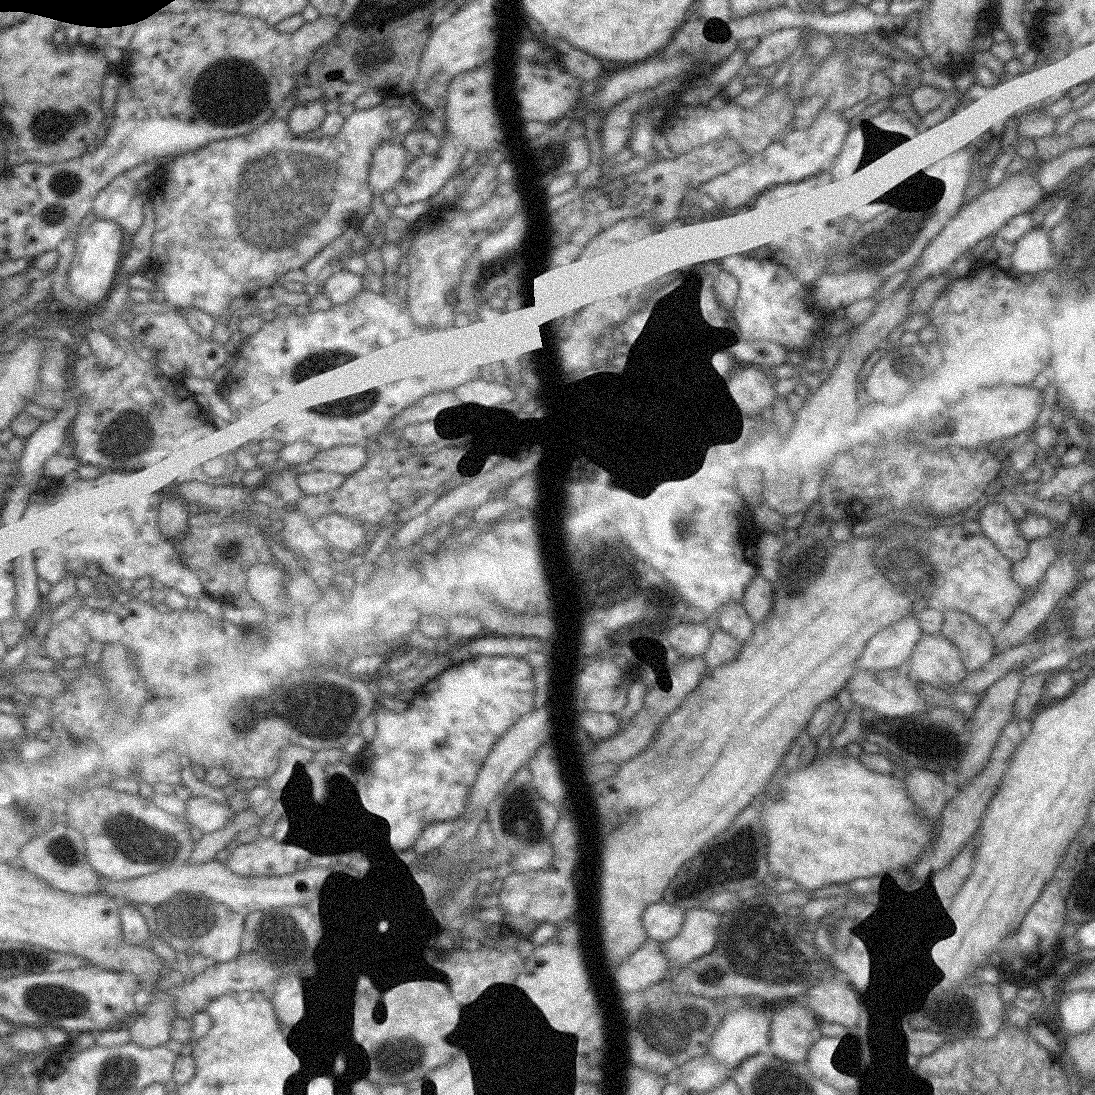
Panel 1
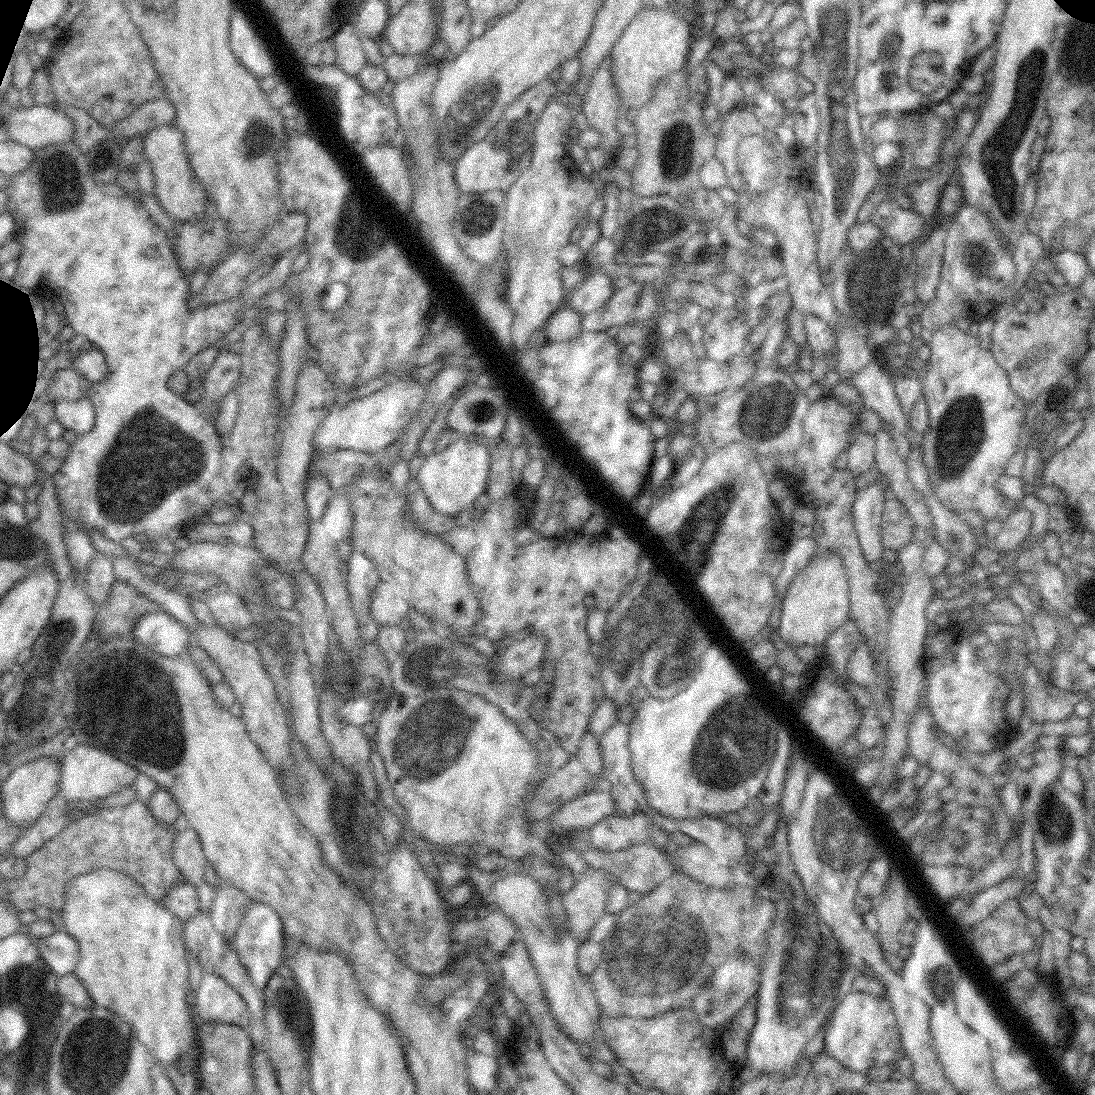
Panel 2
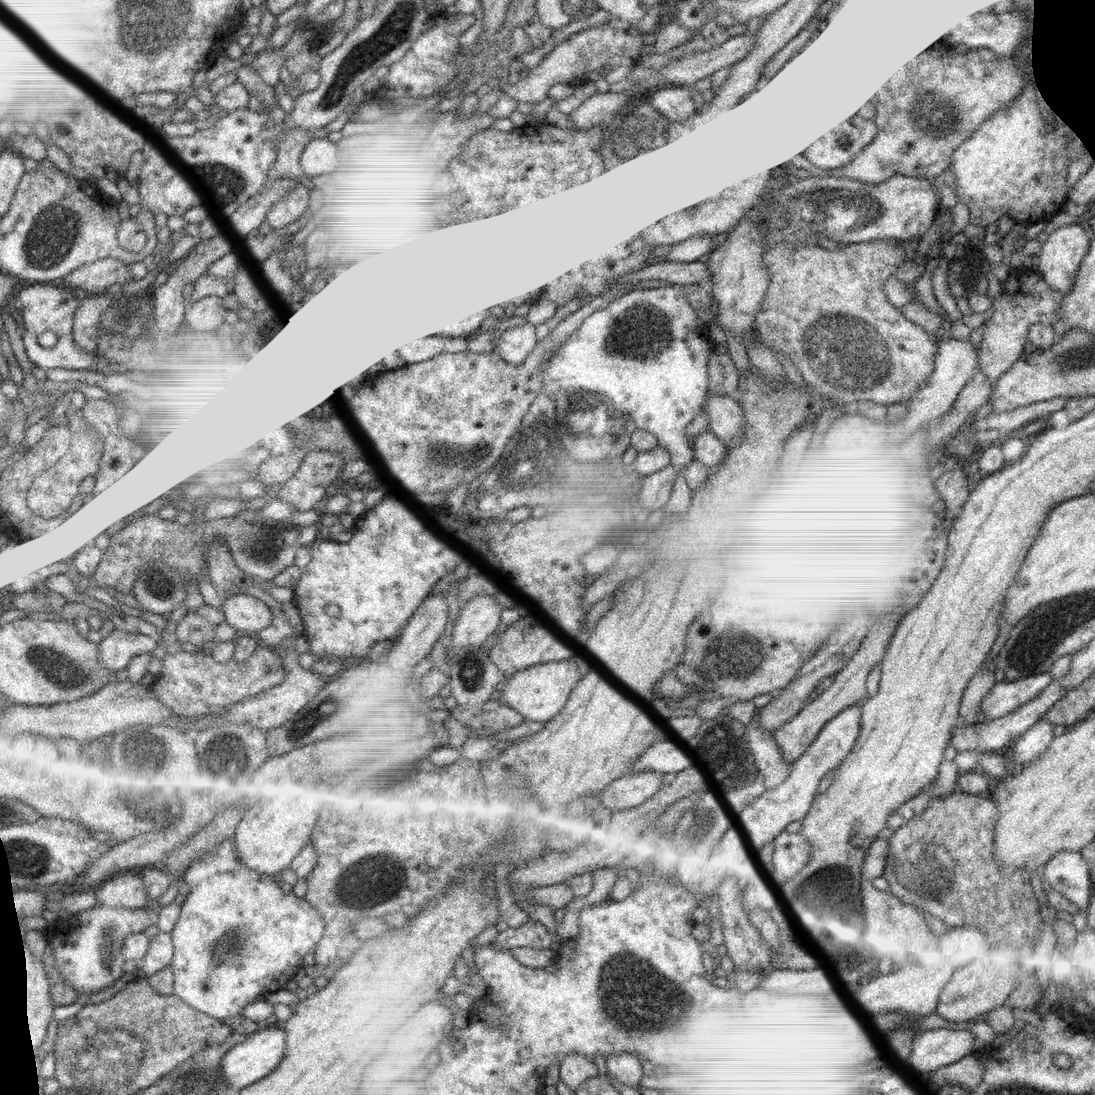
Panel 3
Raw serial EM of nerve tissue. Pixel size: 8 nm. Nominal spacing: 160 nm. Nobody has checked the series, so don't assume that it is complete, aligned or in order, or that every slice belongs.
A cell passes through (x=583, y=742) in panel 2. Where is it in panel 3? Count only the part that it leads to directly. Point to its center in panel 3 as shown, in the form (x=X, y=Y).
(x=656, y=490)

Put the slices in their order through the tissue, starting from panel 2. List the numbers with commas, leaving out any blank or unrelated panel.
2, 3, 1

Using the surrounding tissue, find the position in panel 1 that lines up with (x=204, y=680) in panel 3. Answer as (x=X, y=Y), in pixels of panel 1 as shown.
(x=265, y=853)

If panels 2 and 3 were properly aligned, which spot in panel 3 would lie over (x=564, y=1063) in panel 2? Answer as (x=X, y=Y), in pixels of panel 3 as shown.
(x=981, y=388)

